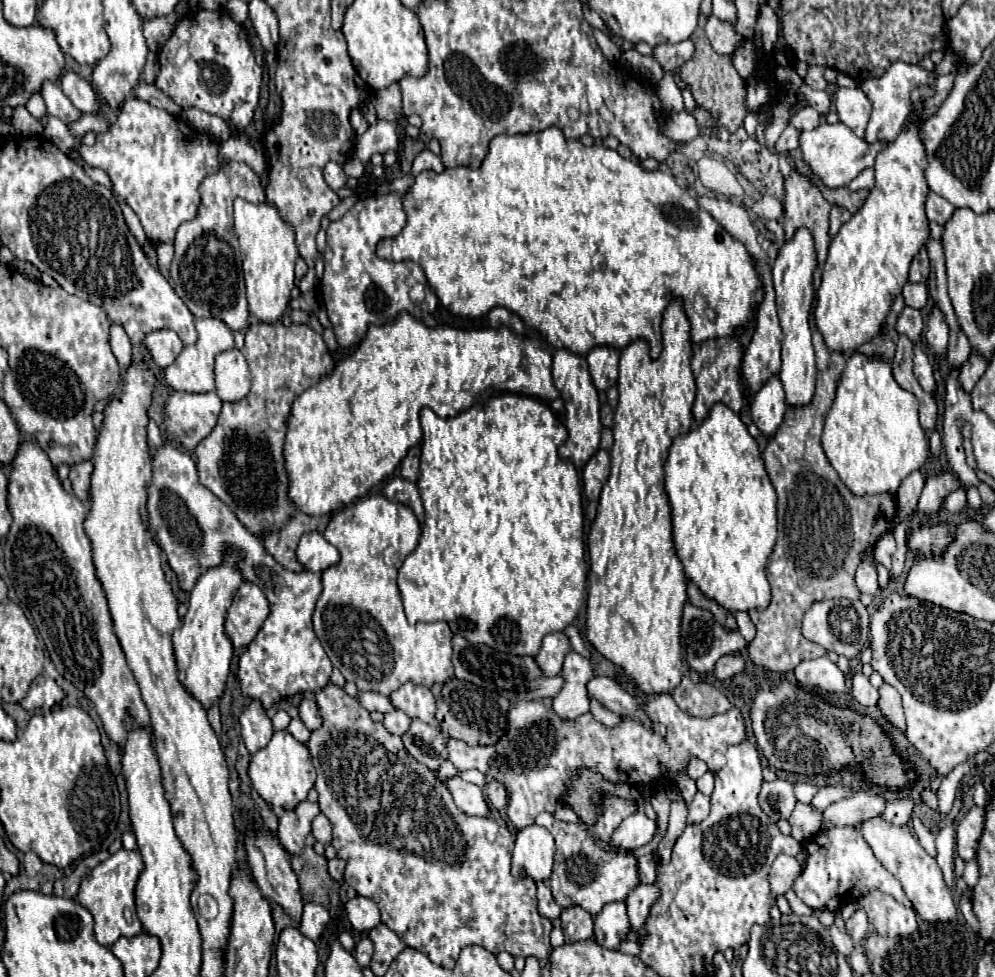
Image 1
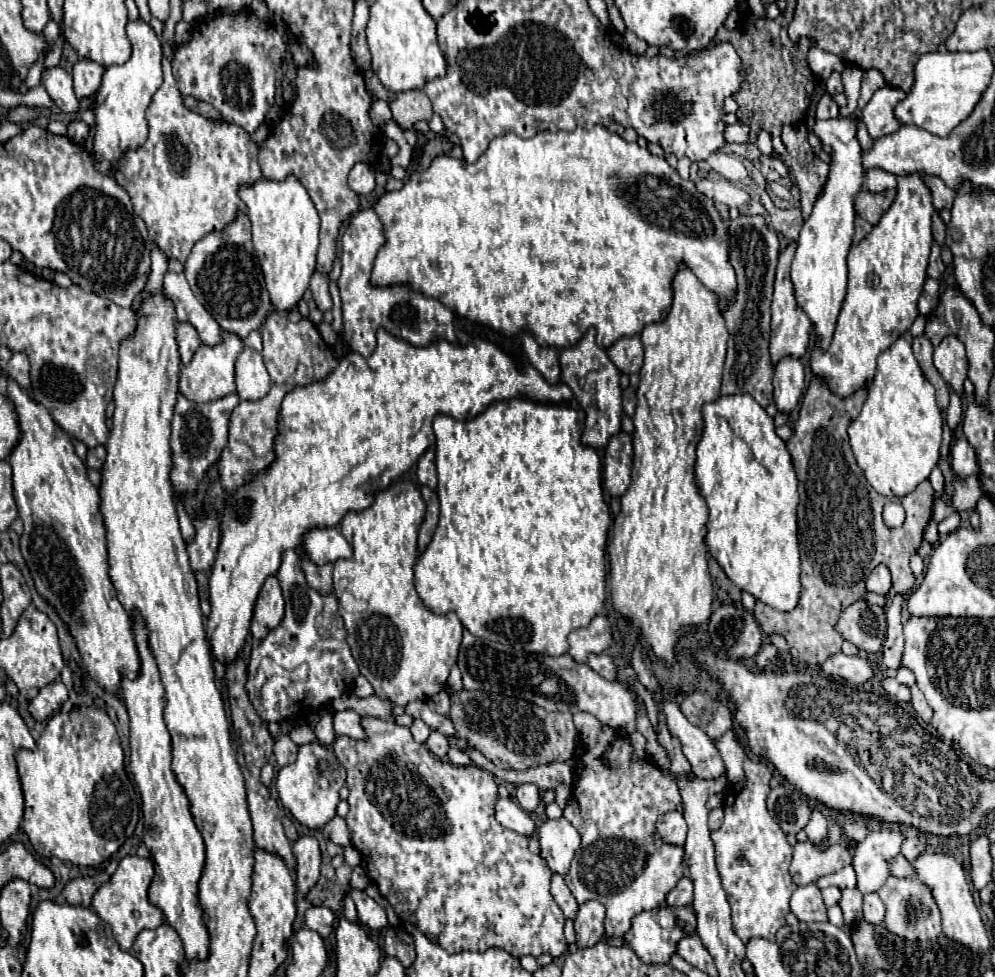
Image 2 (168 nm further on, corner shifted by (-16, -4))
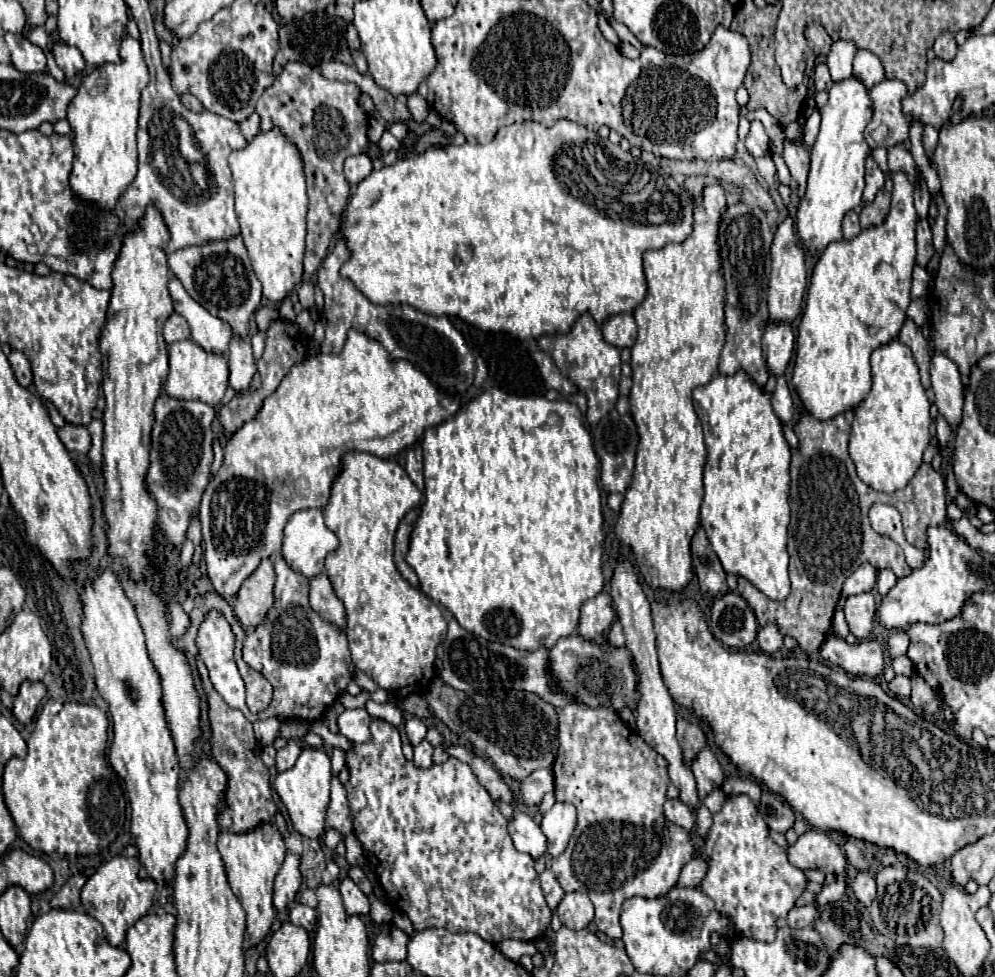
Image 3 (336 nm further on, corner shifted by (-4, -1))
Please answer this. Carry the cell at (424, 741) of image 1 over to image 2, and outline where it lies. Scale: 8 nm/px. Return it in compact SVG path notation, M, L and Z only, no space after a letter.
M432 731L430 737L428 737L428 741L426 741L426 745L428 745L428 749L430 749L438 759L446 759L450 745L448 745L448 739L446 739L442 733Z

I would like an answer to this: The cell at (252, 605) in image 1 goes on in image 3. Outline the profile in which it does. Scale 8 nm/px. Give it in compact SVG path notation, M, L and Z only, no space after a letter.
M266 558L240 586L236 600L234 600L234 614L238 616L240 624L244 628L254 628L258 626L266 612L272 608L274 596L272 596L272 588L274 588L274 566L272 560Z

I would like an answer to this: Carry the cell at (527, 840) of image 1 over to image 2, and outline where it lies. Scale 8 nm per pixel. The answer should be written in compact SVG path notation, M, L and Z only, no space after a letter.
M548 819L538 829L540 857L548 863L552 873L566 875L570 861L580 845L578 831L564 819Z

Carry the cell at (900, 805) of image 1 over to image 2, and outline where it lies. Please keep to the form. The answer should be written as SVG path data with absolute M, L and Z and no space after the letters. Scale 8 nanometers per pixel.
M888 823L882 829L874 829L862 843L854 849L854 871L858 877L858 889L862 893L878 891L888 879L888 859L900 853L904 843L902 825Z

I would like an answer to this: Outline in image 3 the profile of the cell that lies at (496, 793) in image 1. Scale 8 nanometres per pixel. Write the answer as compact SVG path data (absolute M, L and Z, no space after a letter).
M536 770L520 784L520 800L526 806L540 804L544 794L554 792L554 774L552 770Z

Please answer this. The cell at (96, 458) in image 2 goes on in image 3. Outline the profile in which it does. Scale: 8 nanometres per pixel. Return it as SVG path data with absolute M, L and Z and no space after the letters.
M66 422L62 428L58 428L58 436L60 436L60 440L64 442L64 446L70 452L88 454L88 450L90 450L90 434L88 434L88 430L84 426L76 426L76 424Z

